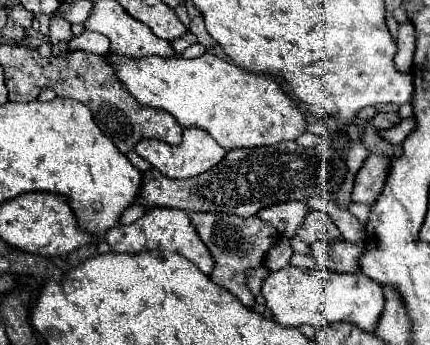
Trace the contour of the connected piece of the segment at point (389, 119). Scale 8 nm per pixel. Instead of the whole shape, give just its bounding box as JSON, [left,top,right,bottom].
[370,113,400,129]

